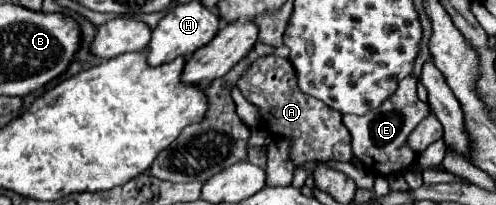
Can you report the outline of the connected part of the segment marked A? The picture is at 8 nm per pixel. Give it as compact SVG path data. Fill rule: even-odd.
M273 54L257 58L251 68L237 80L237 86L247 102L259 108L261 126L273 136L291 140L289 158L295 166L309 160L339 160L351 162L351 134L341 122L341 114L331 110L321 100L303 94L295 82L295 70L287 58L277 58Z

